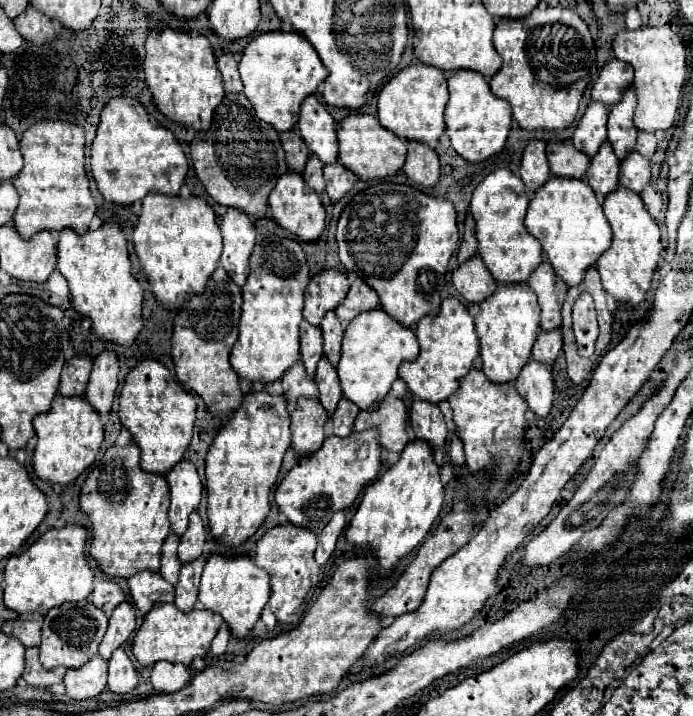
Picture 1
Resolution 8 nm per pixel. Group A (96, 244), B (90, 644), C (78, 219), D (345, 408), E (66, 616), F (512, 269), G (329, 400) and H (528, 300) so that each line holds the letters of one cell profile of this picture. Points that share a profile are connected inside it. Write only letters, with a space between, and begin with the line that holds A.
A
B E
C
D
F
G
H

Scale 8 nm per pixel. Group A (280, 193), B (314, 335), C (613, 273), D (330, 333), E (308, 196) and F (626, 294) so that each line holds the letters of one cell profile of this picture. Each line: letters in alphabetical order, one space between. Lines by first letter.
A E
B
C F
D

